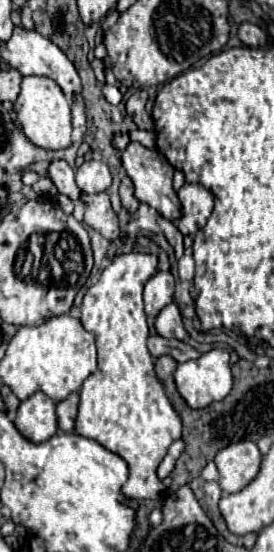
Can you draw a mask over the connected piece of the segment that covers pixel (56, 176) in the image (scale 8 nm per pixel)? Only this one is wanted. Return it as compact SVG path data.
M52 161L50 169L48 169L50 179L54 181L54 185L58 187L58 191L62 195L66 195L70 201L80 201L82 193L74 181L74 169L66 163L66 161Z

